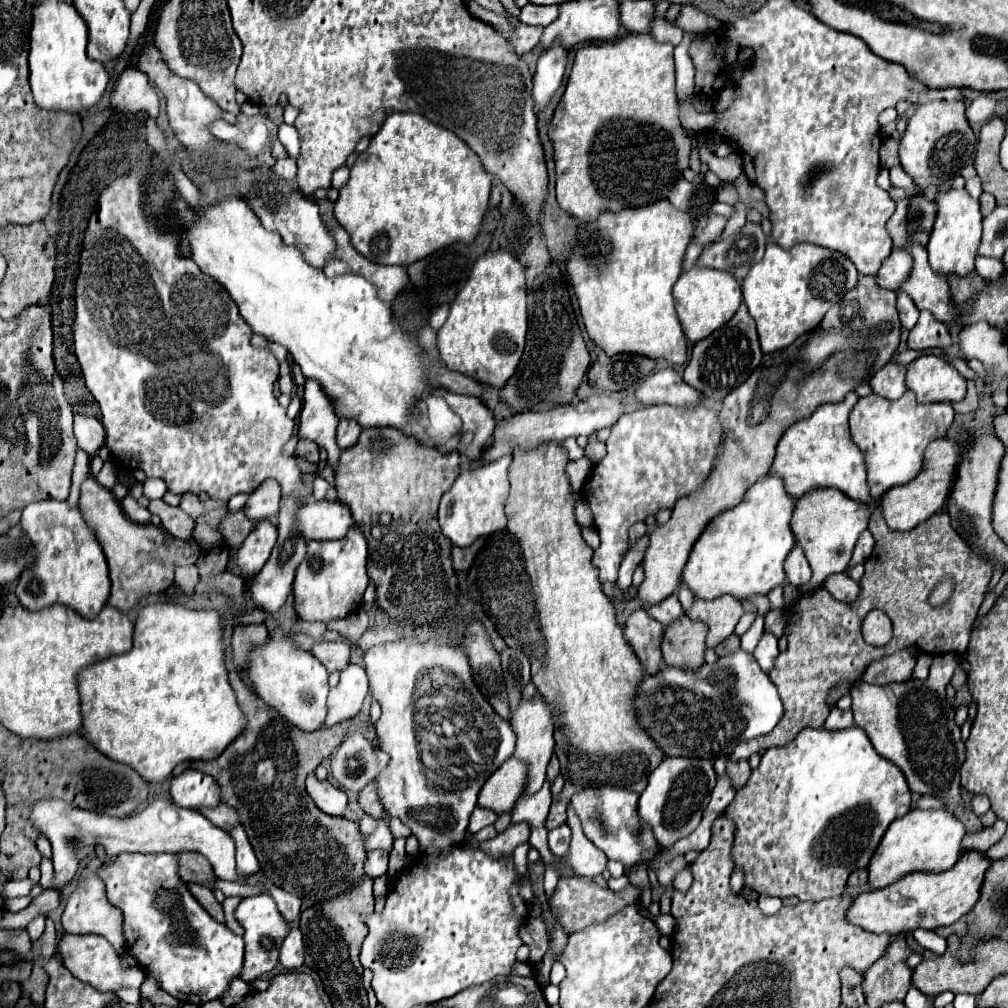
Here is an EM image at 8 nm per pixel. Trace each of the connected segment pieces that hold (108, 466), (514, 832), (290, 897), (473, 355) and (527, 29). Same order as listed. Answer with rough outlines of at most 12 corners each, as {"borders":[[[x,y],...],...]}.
{"borders":[[[106,461],[96,479],[112,489],[118,481],[116,467]],[[527,823],[511,824],[480,848],[496,859],[528,841]],[[264,883],[278,911],[292,923],[300,915],[298,895]],[[478,257],[440,361],[502,387],[528,329],[522,263]],[[520,25],[506,35],[518,55],[540,43],[544,27]]]}

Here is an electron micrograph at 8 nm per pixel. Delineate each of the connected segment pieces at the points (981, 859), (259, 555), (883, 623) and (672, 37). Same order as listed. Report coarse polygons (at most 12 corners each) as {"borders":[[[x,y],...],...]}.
{"borders":[[[970,849],[944,873],[860,893],[848,923],[892,937],[950,925],[992,861]],[[264,519],[230,557],[228,571],[256,575],[268,561],[276,527]],[[880,610],[862,622],[862,635],[870,645],[892,639],[892,623]],[[656,17],[648,33],[658,41],[677,46],[682,31]]]}

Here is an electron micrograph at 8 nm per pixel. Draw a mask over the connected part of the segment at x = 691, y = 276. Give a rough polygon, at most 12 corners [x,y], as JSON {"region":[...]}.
{"region":[[692,267],[674,285],[686,339],[708,337],[738,311],[740,283]]}

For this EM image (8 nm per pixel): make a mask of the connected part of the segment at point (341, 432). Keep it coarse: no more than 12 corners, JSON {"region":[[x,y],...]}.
{"region":[[340,419],[336,443],[348,449],[358,441],[360,427],[350,419]]}

